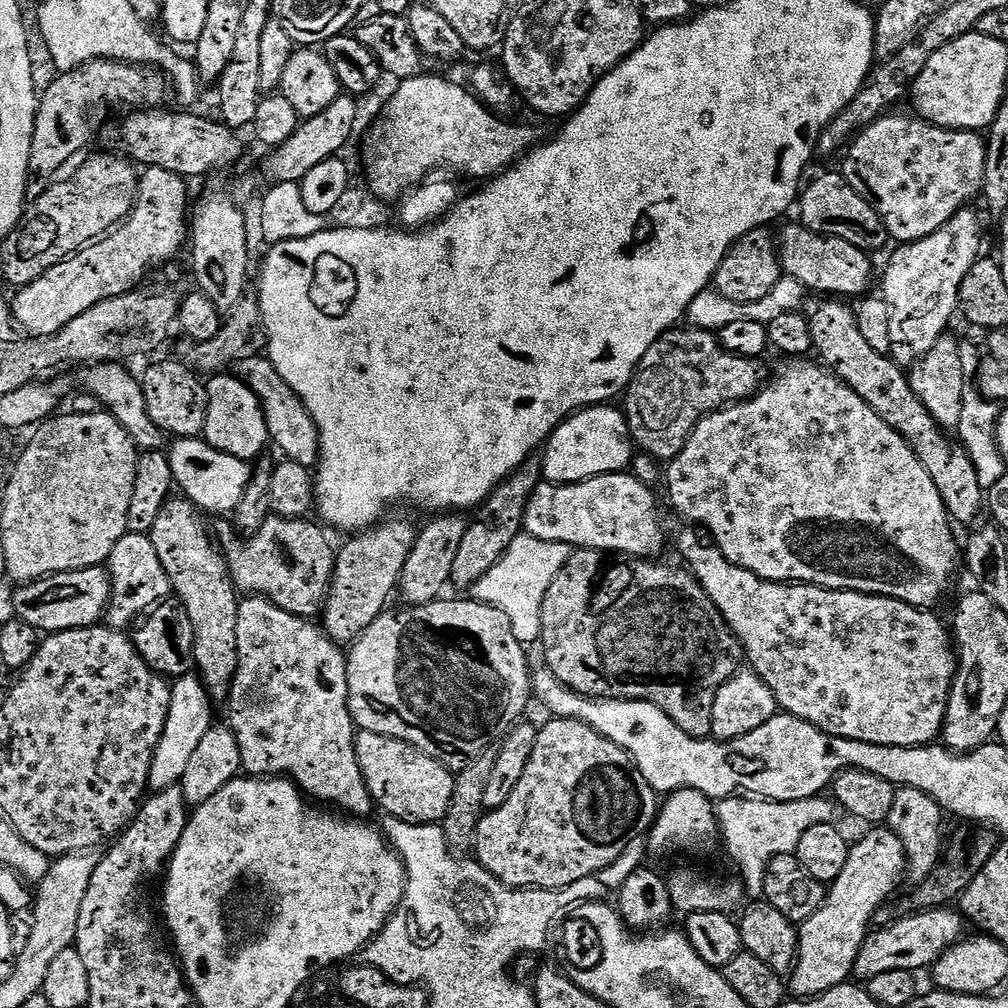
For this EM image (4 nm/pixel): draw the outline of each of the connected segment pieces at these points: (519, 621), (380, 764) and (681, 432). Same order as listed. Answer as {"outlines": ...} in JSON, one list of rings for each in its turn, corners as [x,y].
{"outlines":[[[[521,534],[514,538],[514,542],[510,542],[510,550],[502,554],[499,562],[470,589],[471,599],[502,610],[502,614],[510,618],[514,638],[518,638],[520,644],[539,645],[542,634],[542,602],[546,598],[546,590],[550,590],[550,582],[558,578],[562,566],[566,566],[573,551],[569,544],[542,542],[542,538]]],[[[363,730],[356,733],[358,764],[366,786],[372,795],[372,803],[384,811],[385,817],[393,816],[411,824],[440,824],[450,800],[454,798],[453,769],[430,758],[418,746],[405,740],[390,738],[386,734],[374,734]]],[[[677,326],[671,328],[668,332],[663,332],[656,339],[654,346],[650,346],[650,350],[646,350],[646,354],[642,358],[642,362],[638,362],[636,372],[632,375],[632,380],[628,383],[626,389],[626,397],[628,401],[622,404],[623,411],[628,417],[628,425],[630,426],[630,434],[632,435],[632,443],[643,455],[654,457],[657,462],[670,462],[674,458],[678,458],[678,454],[682,454],[682,450],[688,441],[688,435],[698,426],[698,422],[702,417],[710,415],[712,412],[719,412],[721,408],[730,404],[739,404],[742,400],[748,400],[751,396],[756,395],[762,387],[762,379],[760,380],[760,368],[756,360],[747,360],[741,356],[730,354],[720,344],[719,335],[715,332],[707,332],[701,328],[691,326]]]]}

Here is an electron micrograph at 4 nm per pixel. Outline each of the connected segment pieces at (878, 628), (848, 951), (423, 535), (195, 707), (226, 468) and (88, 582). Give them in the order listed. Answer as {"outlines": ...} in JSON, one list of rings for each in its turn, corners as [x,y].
{"outlines":[[[[692,532],[681,534],[680,552],[688,559],[686,567],[696,577],[702,586],[702,590],[706,590],[710,602],[714,602],[714,606],[718,606],[718,610],[722,614],[722,618],[726,618],[730,630],[740,639],[740,645],[744,647],[744,655],[751,671],[756,672],[766,682],[766,686],[770,686],[777,705],[787,715],[802,718],[806,722],[818,726],[818,730],[822,730],[831,736],[850,738],[858,742],[874,742],[878,746],[922,748],[926,744],[941,739],[946,710],[948,709],[948,699],[952,693],[952,683],[956,677],[958,653],[954,647],[954,636],[949,625],[945,621],[944,625],[935,616],[935,611],[915,608],[906,602],[895,600],[889,596],[871,596],[865,592],[839,592],[833,588],[819,588],[816,584],[763,580],[758,574],[730,562],[720,552],[719,548],[711,543],[708,544],[703,544]]],[[[876,826],[865,832],[868,833],[857,844],[855,841],[849,847],[846,867],[842,869],[842,874],[838,874],[838,878],[827,885],[824,905],[799,925],[800,941],[796,951],[796,966],[790,973],[790,992],[793,997],[821,996],[840,984],[849,983],[858,950],[862,950],[862,942],[873,927],[877,912],[887,905],[884,903],[891,898],[896,887],[902,882],[905,883],[908,859],[900,839],[887,826]]],[[[436,514],[429,519],[432,521],[425,528],[417,531],[410,558],[406,558],[406,566],[400,575],[398,592],[404,595],[405,605],[429,604],[445,595],[444,587],[449,587],[454,558],[458,555],[460,543],[469,526],[469,521],[462,517],[460,514]]],[[[199,675],[182,676],[172,684],[170,714],[166,720],[166,730],[162,732],[148,779],[148,787],[152,792],[161,792],[170,786],[179,784],[182,774],[186,774],[186,766],[190,763],[190,757],[193,756],[194,750],[198,750],[198,745],[201,744],[206,730],[214,727],[212,707],[214,707],[214,701],[209,696],[208,689],[205,688]]],[[[181,436],[173,439],[167,445],[166,455],[170,462],[170,470],[174,470],[176,479],[175,487],[182,491],[183,499],[189,500],[193,506],[200,509],[201,512],[212,516],[224,516],[235,513],[238,502],[242,502],[242,494],[246,494],[246,488],[252,481],[253,465],[242,458],[234,458],[234,454],[222,454],[214,446],[210,446],[207,440],[203,438],[193,438],[191,436]]],[[[104,566],[54,574],[19,585],[15,590],[17,592],[12,596],[15,615],[41,634],[69,632],[99,625],[112,603],[112,578]]]]}

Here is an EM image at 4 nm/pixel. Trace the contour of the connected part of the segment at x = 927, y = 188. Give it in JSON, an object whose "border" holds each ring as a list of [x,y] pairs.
{"border":[[[880,115],[857,134],[843,153],[842,175],[878,210],[897,245],[913,244],[946,226],[971,196],[981,195],[988,145],[979,131],[940,128],[915,115],[892,115]]]}

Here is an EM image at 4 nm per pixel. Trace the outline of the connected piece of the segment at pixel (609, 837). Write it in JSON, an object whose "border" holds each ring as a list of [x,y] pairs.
{"border":[[[552,718],[549,721],[549,724],[543,725],[541,723],[539,725],[536,741],[534,742],[534,754],[530,754],[530,762],[526,762],[526,770],[522,773],[522,782],[518,782],[514,794],[510,794],[510,798],[506,798],[506,802],[502,802],[502,806],[485,811],[478,822],[476,843],[474,845],[475,859],[480,861],[480,864],[487,872],[494,874],[494,878],[498,878],[498,882],[502,882],[511,888],[547,888],[555,890],[570,886],[574,882],[582,882],[582,878],[590,878],[604,867],[614,863],[622,850],[634,838],[647,833],[651,829],[658,815],[658,794],[650,786],[650,782],[646,782],[646,778],[642,778],[642,770],[638,770],[638,766],[633,762],[631,754],[626,750],[622,750],[622,746],[610,742],[610,738],[598,734],[598,730],[594,730],[577,720]]]}

